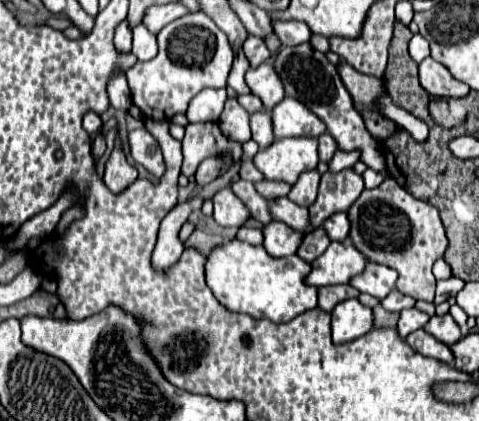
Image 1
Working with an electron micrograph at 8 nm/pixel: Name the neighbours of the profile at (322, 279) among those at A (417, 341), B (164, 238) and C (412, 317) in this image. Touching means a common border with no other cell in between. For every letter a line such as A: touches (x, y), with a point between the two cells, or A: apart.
A: apart
B: apart
C: apart

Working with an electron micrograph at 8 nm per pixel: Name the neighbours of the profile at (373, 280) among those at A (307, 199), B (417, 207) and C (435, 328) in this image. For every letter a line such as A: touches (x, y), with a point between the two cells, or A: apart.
A: apart
B: touches (387, 267)
C: apart

